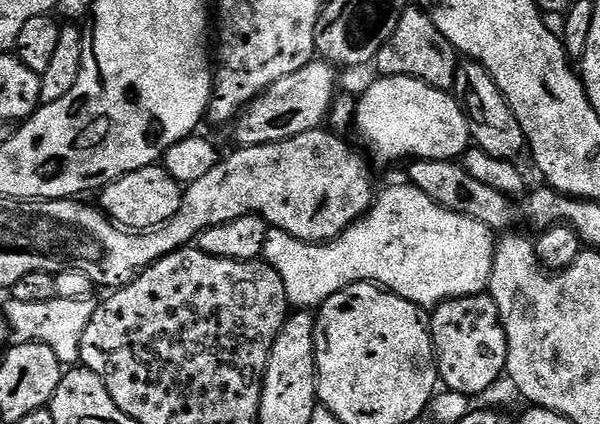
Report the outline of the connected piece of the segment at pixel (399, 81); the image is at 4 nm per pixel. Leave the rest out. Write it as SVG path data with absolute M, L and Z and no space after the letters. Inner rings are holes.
M379 76L378 78L375 78L375 81L364 90L363 97L358 97L355 106L353 128L354 131L359 131L359 136L365 143L367 143L368 150L379 160L455 160L456 158L462 157L472 143L471 127L467 121L467 114L463 111L463 105L455 99L454 95L452 95L450 91L442 88L434 88L425 82L414 80L408 76Z

